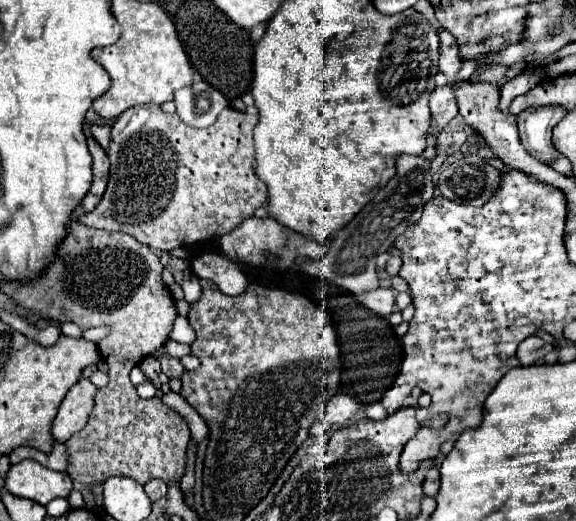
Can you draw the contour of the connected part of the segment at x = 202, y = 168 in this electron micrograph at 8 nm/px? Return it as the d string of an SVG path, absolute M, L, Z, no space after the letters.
M156 104L128 108L112 122L110 146L106 150L110 158L110 180L104 198L94 212L84 214L80 222L90 228L130 234L138 242L162 252L224 236L242 224L246 216L252 216L252 212L262 206L268 196L266 184L254 174L252 130L256 122L258 116L250 116L228 106L210 128L198 130L180 122L178 114L164 114Z

